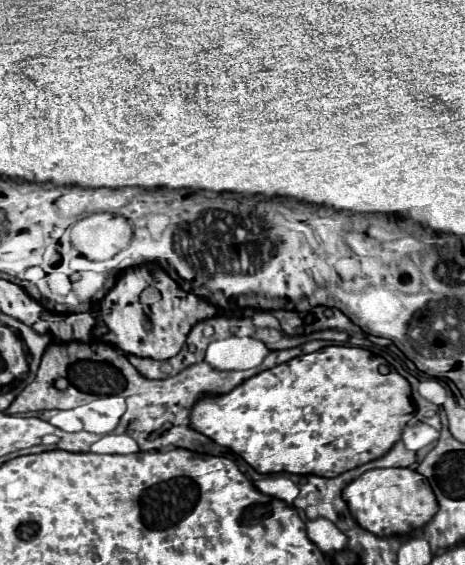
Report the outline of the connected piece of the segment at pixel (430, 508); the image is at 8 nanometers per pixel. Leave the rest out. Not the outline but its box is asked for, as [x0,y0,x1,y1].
[343,469,437,537]

